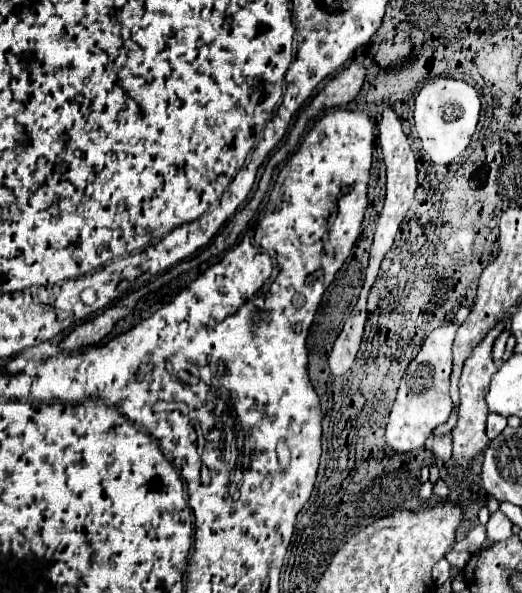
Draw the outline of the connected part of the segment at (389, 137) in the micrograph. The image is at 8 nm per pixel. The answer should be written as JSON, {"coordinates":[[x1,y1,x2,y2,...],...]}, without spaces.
{"coordinates":[[386,108,382,112,382,122,380,122,378,130,380,130,378,140,380,140,380,148,382,148,382,160,386,164,386,198,384,198,384,208,380,212,380,218,376,222,374,242,372,242,372,248,370,248,370,260,368,260,368,268,366,268,366,272,368,272,366,282,372,280,372,284,378,276,378,268,380,268,384,254,394,244,394,236,396,236,400,222,404,220,404,216,406,216,406,212,408,212,408,208,414,200,414,190,416,190,416,158,414,158,414,152,410,148,406,134,402,132,400,118,396,116,396,112,392,108]]}

